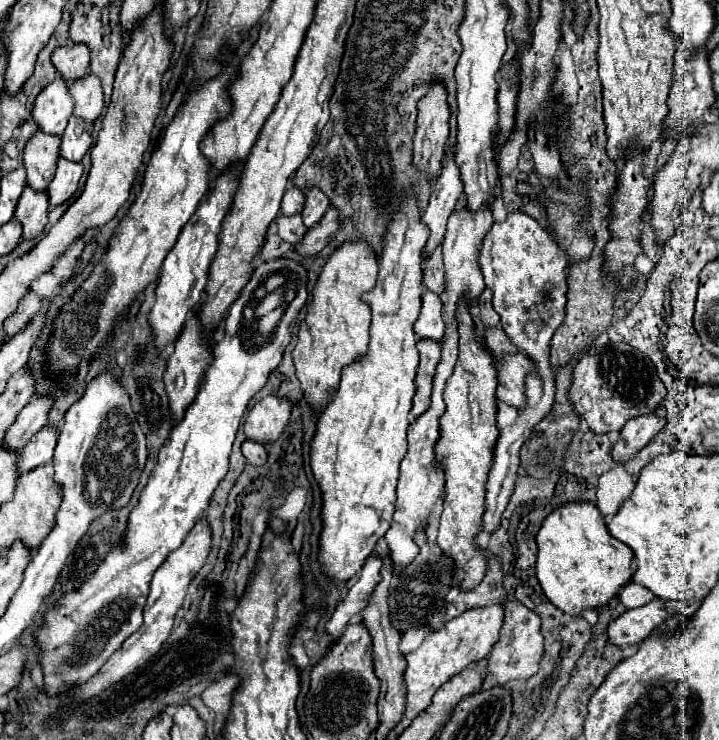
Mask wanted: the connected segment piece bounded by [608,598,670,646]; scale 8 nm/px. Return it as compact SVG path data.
M654 598L646 606L626 610L608 626L608 638L616 646L640 644L644 638L652 634L652 630L666 624L670 614L664 608L664 602Z

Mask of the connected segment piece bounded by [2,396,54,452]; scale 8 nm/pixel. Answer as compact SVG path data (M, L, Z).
M46 396L46 398L34 398L28 406L24 406L22 412L16 416L14 424L6 430L2 446L12 452L20 450L40 428L46 426L52 402L54 396Z

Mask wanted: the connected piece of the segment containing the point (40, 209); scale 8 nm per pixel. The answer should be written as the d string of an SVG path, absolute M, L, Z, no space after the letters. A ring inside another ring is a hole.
M26 186L14 210L14 218L22 224L22 240L40 236L48 222L48 194L36 194L36 190L30 190Z

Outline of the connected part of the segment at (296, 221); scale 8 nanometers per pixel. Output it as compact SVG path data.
M278 216L276 226L278 226L278 236L290 244L300 242L300 238L306 232L306 226L302 226L300 216Z

